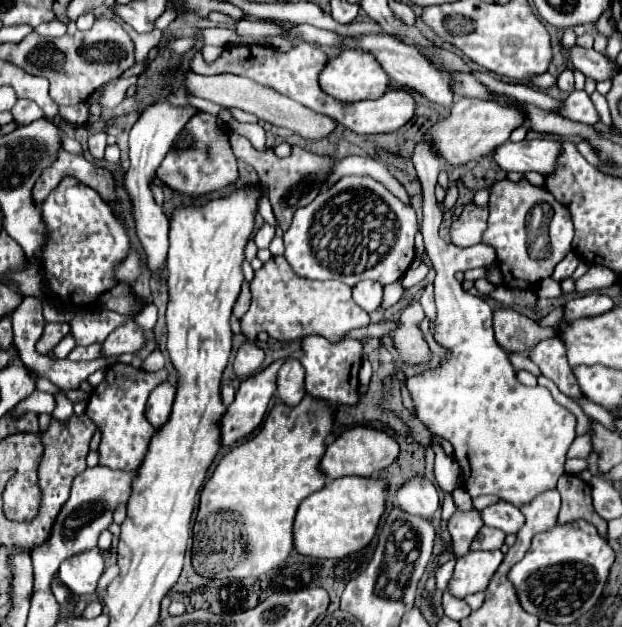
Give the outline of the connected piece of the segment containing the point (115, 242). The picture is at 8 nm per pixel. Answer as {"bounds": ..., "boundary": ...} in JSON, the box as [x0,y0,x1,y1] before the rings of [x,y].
{"bounds":[42,177,130,307],"boundary":[[[64,177],[64,181],[60,181],[60,185],[52,189],[52,193],[42,201],[42,217],[48,225],[50,239],[52,239],[42,253],[48,289],[52,291],[52,295],[60,299],[62,305],[68,305],[68,307],[92,305],[104,291],[116,285],[112,269],[118,261],[122,261],[128,255],[130,243],[122,221],[116,219],[112,207],[100,195],[96,195],[92,187],[84,185],[82,181],[76,181],[74,177]]]}

